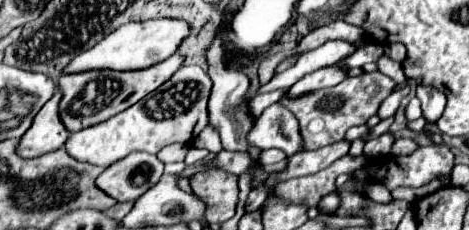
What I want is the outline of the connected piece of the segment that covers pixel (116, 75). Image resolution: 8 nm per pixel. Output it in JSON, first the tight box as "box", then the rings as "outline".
{"box":[59,55,185,131],"outline":[[[171,55],[169,59],[151,65],[147,69],[135,69],[135,71],[109,71],[109,69],[93,69],[85,73],[65,73],[59,77],[59,87],[63,91],[61,99],[61,121],[73,131],[81,131],[85,127],[97,125],[101,121],[107,121],[109,117],[125,111],[127,107],[141,101],[145,95],[155,91],[159,85],[163,85],[181,65],[185,57],[183,55]]]}

